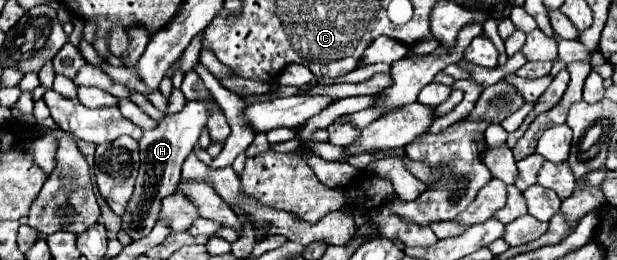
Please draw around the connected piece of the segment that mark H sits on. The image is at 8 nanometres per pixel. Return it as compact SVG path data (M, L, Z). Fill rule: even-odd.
M172 89L172 95L168 99L168 109L162 113L153 113L151 103L136 91L130 90L130 100L156 121L160 121L162 117L168 115L166 119L162 119L158 123L156 129L144 131L144 135L140 139L140 161L142 163L140 163L140 171L138 171L138 177L136 177L132 199L128 201L126 211L122 215L122 229L128 233L128 237L132 241L138 241L138 239L146 237L152 231L152 227L156 225L158 213L160 213L160 207L162 207L162 199L176 191L178 181L180 181L180 167L182 167L184 159L192 153L192 149L202 163L208 165L212 161L212 157L206 153L206 149L196 145L196 141L200 137L200 131L206 127L208 109L210 109L212 103L210 101L190 101L190 103L186 103L186 97L182 95L180 89ZM170 113L176 113L176 115L170 115Z

